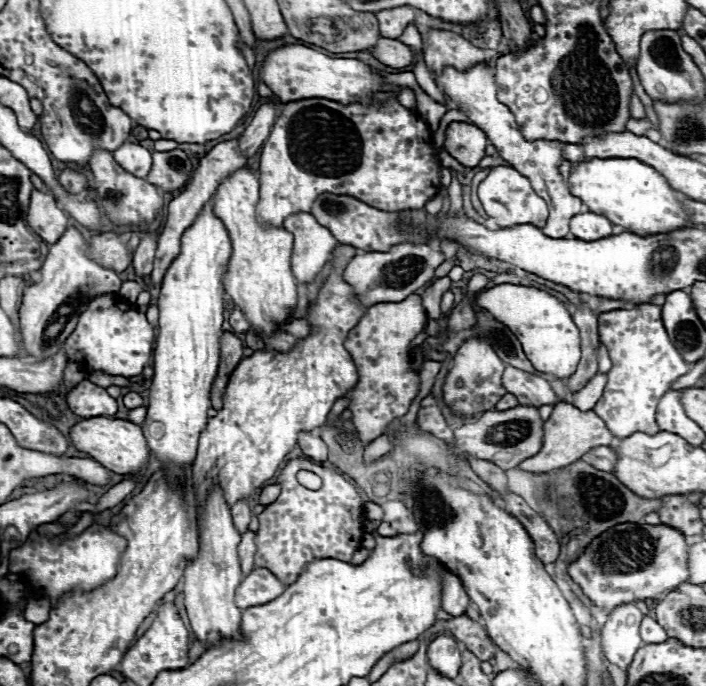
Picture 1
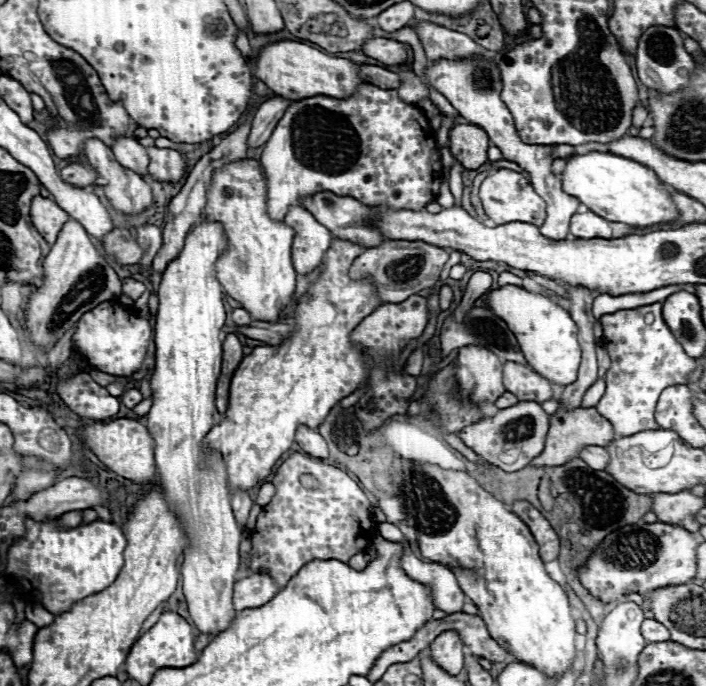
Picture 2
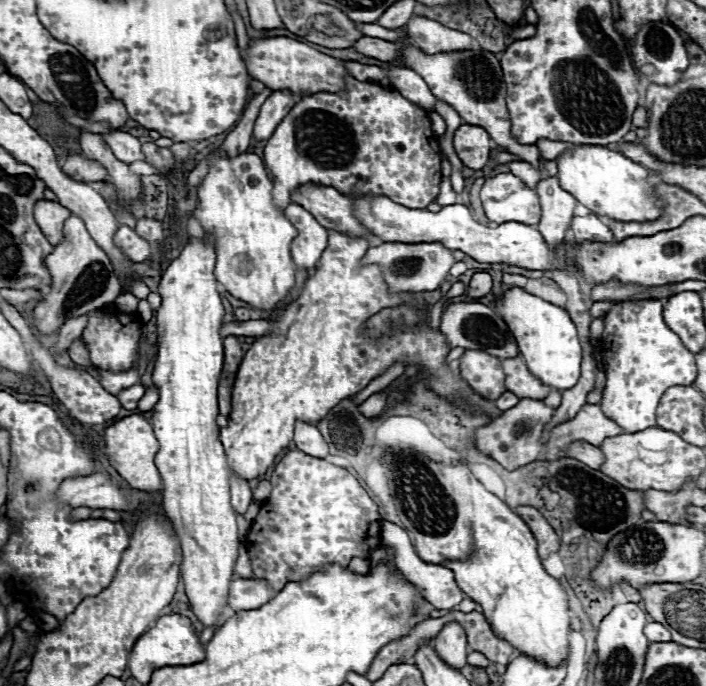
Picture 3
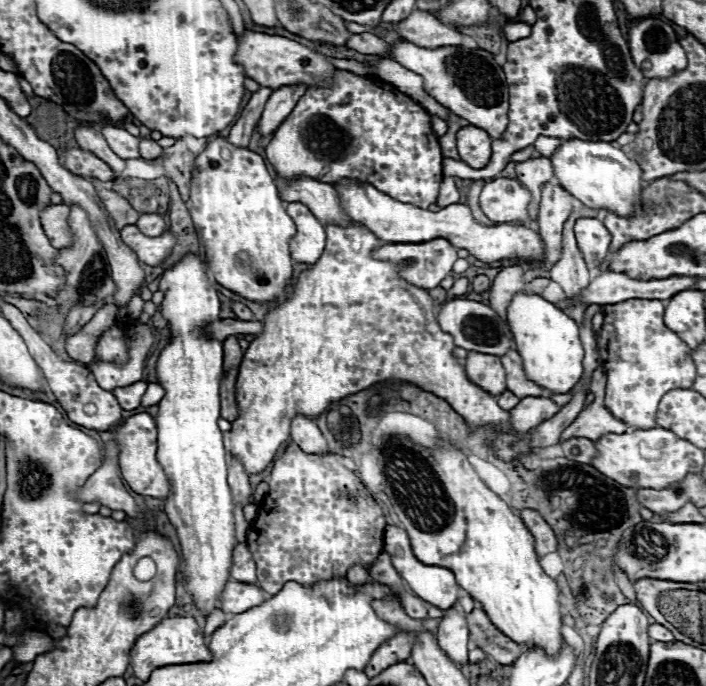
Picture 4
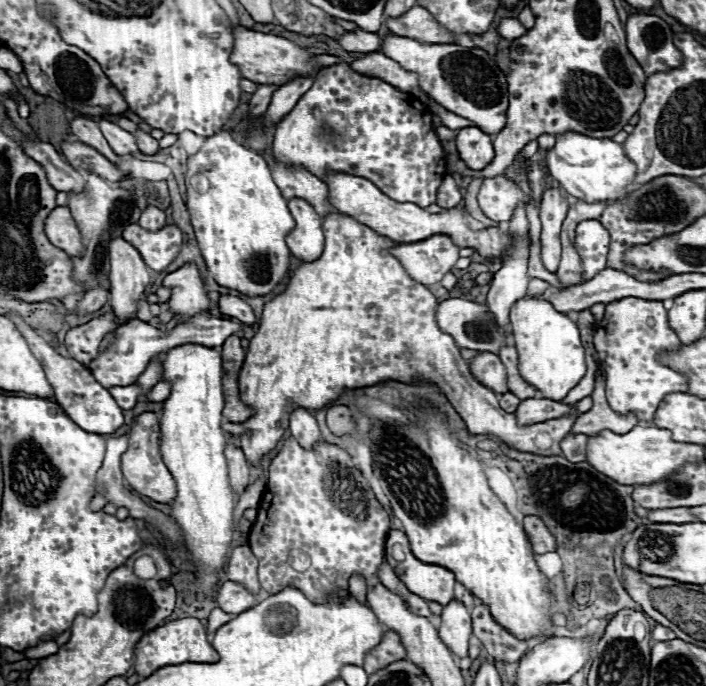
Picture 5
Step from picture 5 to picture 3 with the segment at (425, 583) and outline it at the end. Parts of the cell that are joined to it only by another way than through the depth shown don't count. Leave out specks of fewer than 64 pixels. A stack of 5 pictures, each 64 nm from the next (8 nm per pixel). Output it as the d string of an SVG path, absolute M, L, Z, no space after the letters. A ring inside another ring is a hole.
M384 522L382 524L382 542L394 552L394 564L398 568L398 572L418 588L418 592L422 592L422 596L438 610L452 610L456 608L462 598L464 598L464 592L456 586L454 582L454 574L450 568L444 568L440 564L426 564L422 562L416 552L414 552L414 546L410 544L410 538L406 534L406 530L402 530L400 526L392 524L392 522Z

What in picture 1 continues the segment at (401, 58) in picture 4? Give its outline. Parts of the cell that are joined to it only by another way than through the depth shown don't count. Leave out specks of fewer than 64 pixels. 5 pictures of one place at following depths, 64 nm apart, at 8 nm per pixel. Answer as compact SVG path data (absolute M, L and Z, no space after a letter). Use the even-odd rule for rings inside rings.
M476 64L474 68L468 68L466 72L458 72L456 68L444 68L438 74L438 86L440 90L448 96L448 100L452 104L456 104L458 110L462 110L478 128L482 128L488 136L488 140L496 146L498 154L510 162L518 172L522 172L522 176L526 176L532 182L532 188L536 192L540 192L540 184L546 186L546 192L550 196L550 216L546 226L542 228L542 232L550 238L564 238L568 234L568 222L574 214L580 212L580 198L572 196L568 192L568 186L564 182L564 178L558 172L562 158L562 142L548 142L548 140L536 140L536 142L528 142L524 140L524 136L520 134L516 122L514 122L514 114L508 110L508 106L504 106L502 102L498 102L496 94L498 94L498 86L494 80L496 72L490 64Z

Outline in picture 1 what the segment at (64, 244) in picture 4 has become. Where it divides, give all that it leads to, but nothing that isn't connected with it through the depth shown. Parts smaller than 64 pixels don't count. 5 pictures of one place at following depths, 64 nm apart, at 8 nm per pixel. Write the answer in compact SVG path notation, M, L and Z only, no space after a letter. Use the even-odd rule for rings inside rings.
M38 190L32 192L30 210L28 210L26 220L28 220L30 228L38 236L42 236L42 240L48 242L48 244L54 244L68 226L68 218L58 208L54 196L38 192Z

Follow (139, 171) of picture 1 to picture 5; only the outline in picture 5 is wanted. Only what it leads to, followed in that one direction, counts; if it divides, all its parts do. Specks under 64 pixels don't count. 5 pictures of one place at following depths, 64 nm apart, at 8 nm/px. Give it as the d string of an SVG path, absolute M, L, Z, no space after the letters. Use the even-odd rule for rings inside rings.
M100 120L100 130L104 134L104 138L108 140L108 144L112 146L112 150L118 154L118 156L126 156L126 154L134 154L138 148L136 148L136 142L134 142L134 136L126 130L122 130L118 124L110 122L110 120Z

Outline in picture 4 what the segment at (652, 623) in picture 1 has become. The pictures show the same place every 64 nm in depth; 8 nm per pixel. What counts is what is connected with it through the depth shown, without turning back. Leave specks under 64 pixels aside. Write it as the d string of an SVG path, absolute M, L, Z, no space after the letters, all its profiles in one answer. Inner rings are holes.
M652 624L652 626L648 628L648 634L650 634L650 638L656 640L656 642L672 642L672 640L674 640L672 632L670 632L668 628L664 628L662 624Z

